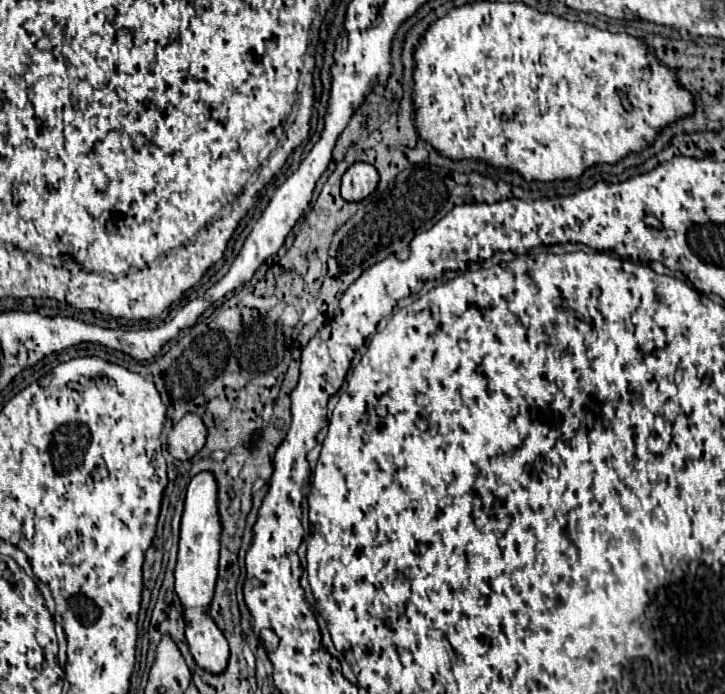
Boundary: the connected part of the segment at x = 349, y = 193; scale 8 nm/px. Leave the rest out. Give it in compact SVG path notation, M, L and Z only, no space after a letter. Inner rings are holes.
M354 163L342 177L342 197L346 201L362 201L378 185L378 173L370 163Z

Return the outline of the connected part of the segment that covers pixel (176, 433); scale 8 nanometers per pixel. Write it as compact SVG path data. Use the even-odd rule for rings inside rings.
M186 413L168 433L168 451L172 457L186 461L192 459L206 443L206 427L194 413Z

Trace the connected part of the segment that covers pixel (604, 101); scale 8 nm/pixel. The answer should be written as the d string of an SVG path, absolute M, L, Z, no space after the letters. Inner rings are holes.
M474 1L466 3L462 7L454 7L448 11L446 17L438 19L430 25L420 37L418 47L414 49L414 127L418 131L418 137L426 143L430 143L442 157L450 157L454 161L462 159L476 159L486 163L488 167L500 169L500 171L514 171L526 181L566 181L566 179L578 179L584 175L588 167L594 167L598 163L614 165L628 157L628 153L638 153L654 145L658 135L666 131L672 123L676 123L682 117L688 117L694 113L694 101L696 95L692 89L686 89L678 81L678 73L658 61L654 51L644 39L632 37L628 33L610 33L602 31L594 25L586 25L582 21L566 21L562 17L556 17L552 13L542 13L534 7L528 7L524 3L512 1L512 3L494 3L494 1Z

